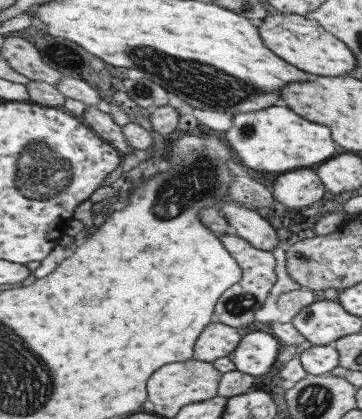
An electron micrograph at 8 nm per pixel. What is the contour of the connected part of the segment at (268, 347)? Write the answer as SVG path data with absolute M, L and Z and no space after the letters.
M250 331L240 337L239 343L227 357L235 369L244 374L260 376L269 372L278 356L280 342L263 331Z

